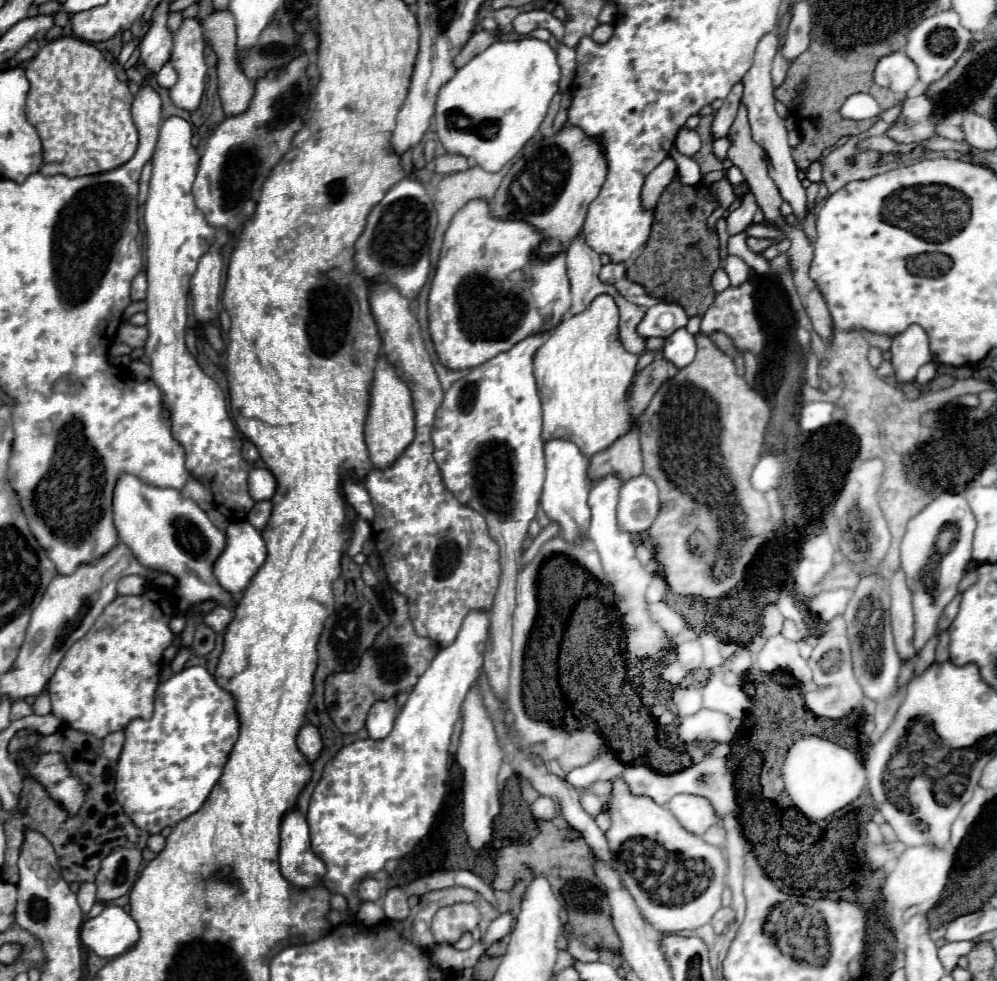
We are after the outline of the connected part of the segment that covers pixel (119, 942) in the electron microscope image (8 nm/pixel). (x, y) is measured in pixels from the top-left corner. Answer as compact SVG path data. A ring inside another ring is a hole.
M104 905L104 911L82 923L82 943L98 957L114 959L136 945L140 933L136 921L118 905Z

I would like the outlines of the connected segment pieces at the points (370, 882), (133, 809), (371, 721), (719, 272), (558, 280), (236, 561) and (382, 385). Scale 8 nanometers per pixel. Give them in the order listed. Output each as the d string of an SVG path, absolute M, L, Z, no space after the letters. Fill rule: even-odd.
M372 877L364 879L360 885L358 885L358 897L364 899L364 901L378 901L380 899L380 883Z
M186 667L158 685L154 715L150 719L134 719L124 733L126 743L118 761L116 799L138 827L150 833L160 833L164 827L174 827L184 817L196 813L206 801L214 783L220 779L228 753L238 739L234 699L204 667Z
M386 699L386 701L376 701L370 707L368 719L366 719L366 729L372 739L384 739L394 725L394 719L398 715L396 699Z
M716 269L716 271L714 271L714 275L712 275L712 287L714 287L718 293L730 287L730 281L728 281L728 275L726 275L724 269Z
M486 199L468 201L450 221L440 251L440 267L430 283L428 317L430 335L440 361L450 369L470 369L486 363L522 341L526 335L550 331L570 309L570 285L566 277L566 251L542 257L538 247L544 235L520 219L496 219Z
M248 521L230 523L226 535L228 543L214 565L214 575L218 583L234 599L238 599L248 587L252 575L258 567L262 567L266 559L266 545L260 531L256 531Z
M380 359L374 369L374 381L372 381L370 395L372 397L370 397L370 411L366 419L366 445L368 445L368 453L370 453L374 467L386 469L404 453L404 449L414 439L412 395L410 395L408 385L396 375L394 367L384 359Z

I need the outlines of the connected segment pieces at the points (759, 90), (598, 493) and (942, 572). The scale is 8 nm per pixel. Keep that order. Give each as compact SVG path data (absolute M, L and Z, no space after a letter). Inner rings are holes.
M768 33L760 39L758 47L756 47L756 55L754 55L754 63L750 67L750 71L742 77L742 85L744 85L744 95L742 95L742 103L748 107L748 121L752 127L752 137L754 141L766 151L768 157L768 173L774 179L780 195L784 201L788 201L794 209L796 219L804 219L808 213L808 205L806 205L806 191L798 179L798 169L796 163L792 159L792 149L788 145L788 129L782 121L782 117L776 113L774 109L774 85L772 85L772 77L770 77L770 69L772 69L772 59L774 59L774 51L778 45L778 37L776 33Z
M616 473L604 475L598 481L592 483L588 505L590 505L590 525L588 525L588 537L594 541L596 551L600 553L602 567L606 573L606 581L614 587L614 593L618 593L622 599L616 601L616 607L620 615L626 621L628 627L628 651L636 657L664 657L670 647L674 647L674 639L650 617L644 601L646 587L650 583L650 573L642 567L642 563L636 559L636 545L632 543L632 535L628 531L622 531L618 527L616 519L616 505L618 505L618 491L622 487L622 479Z
M942 493L940 497L932 499L922 511L910 519L906 527L906 535L902 539L902 569L906 571L908 577L908 587L912 591L912 603L914 603L914 647L916 655L912 659L906 659L902 663L900 671L900 683L902 687L908 683L908 679L914 675L914 665L918 659L920 649L926 645L926 641L936 633L938 619L944 611L944 607L954 599L958 593L958 583L962 575L966 573L966 565L972 559L972 535L974 535L976 519L970 511L970 505L966 499L958 493ZM944 525L952 525L954 529L954 543L948 553L940 557L938 563L932 563L932 557L936 553L936 541Z

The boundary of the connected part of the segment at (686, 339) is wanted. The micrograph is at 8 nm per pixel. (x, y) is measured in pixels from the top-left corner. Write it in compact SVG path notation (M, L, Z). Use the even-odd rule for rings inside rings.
M682 327L678 331L674 331L668 339L666 339L666 345L662 349L664 357L668 361L672 361L678 369L686 367L692 363L694 355L696 355L696 341L694 341L694 335Z

